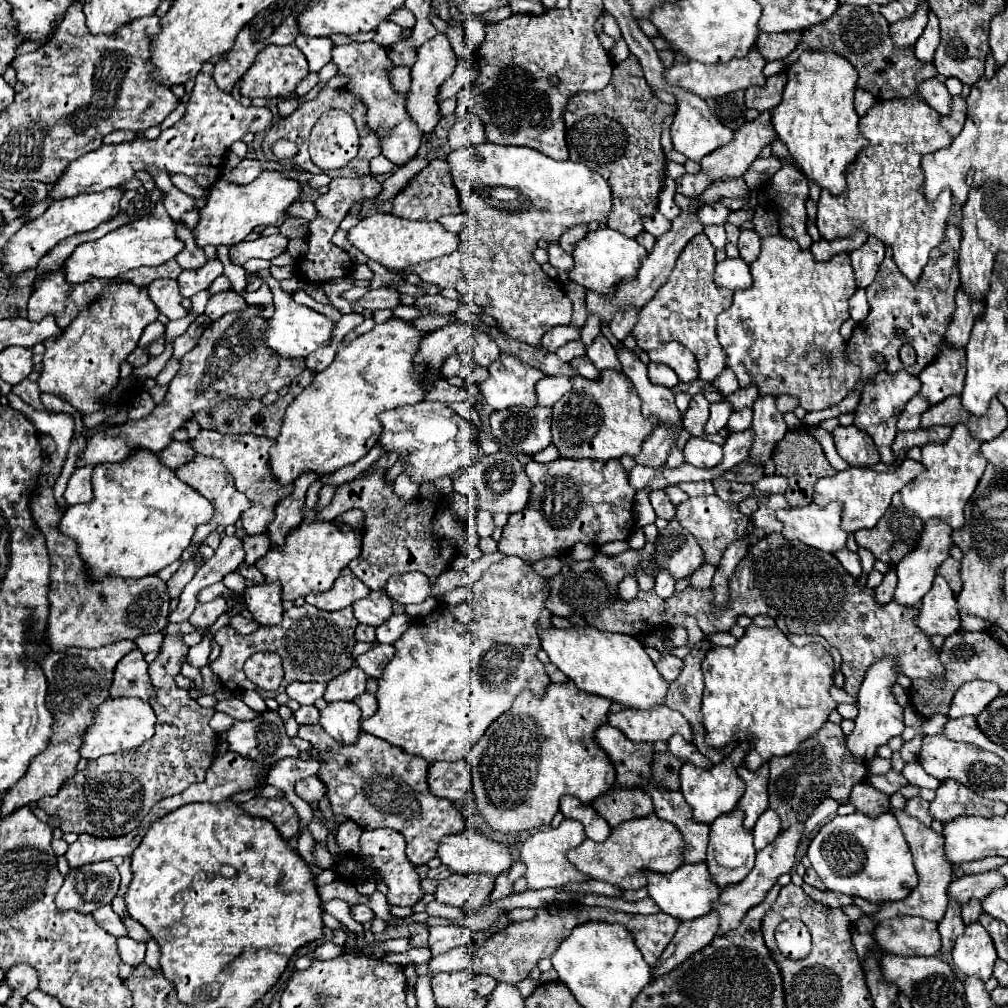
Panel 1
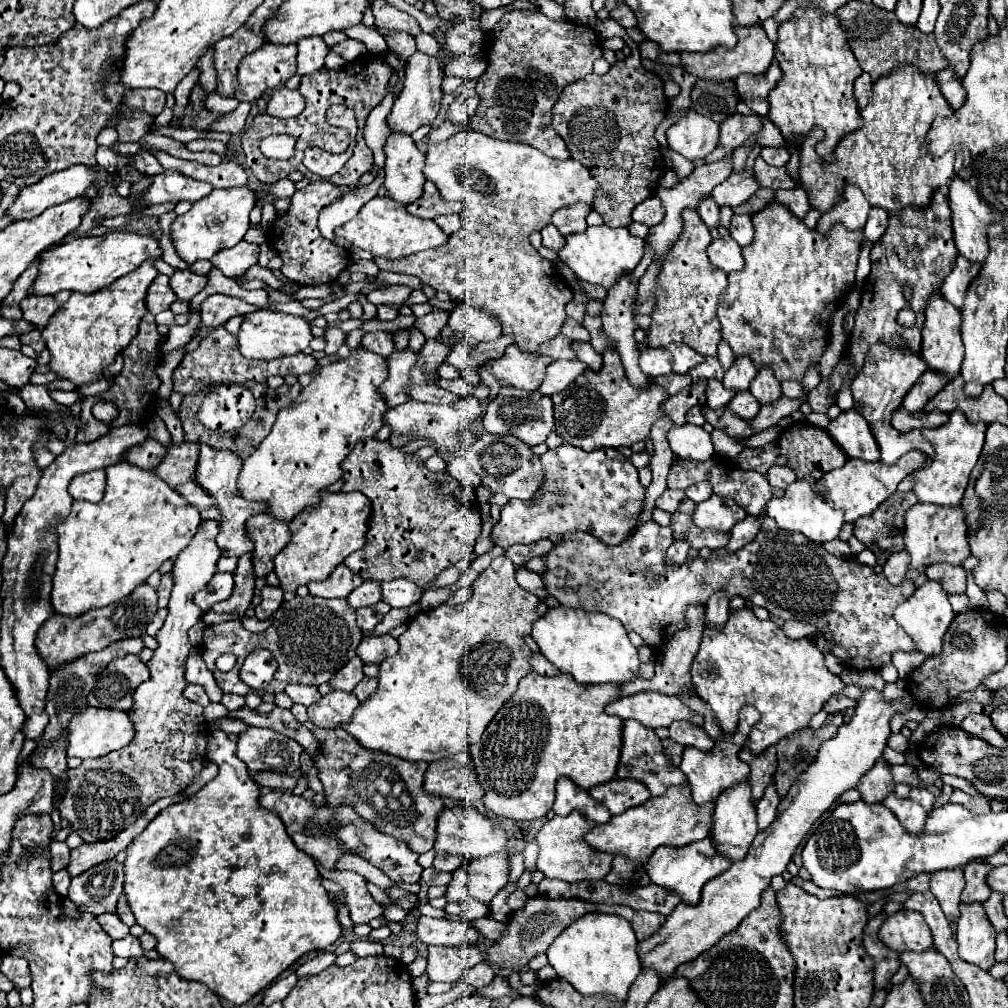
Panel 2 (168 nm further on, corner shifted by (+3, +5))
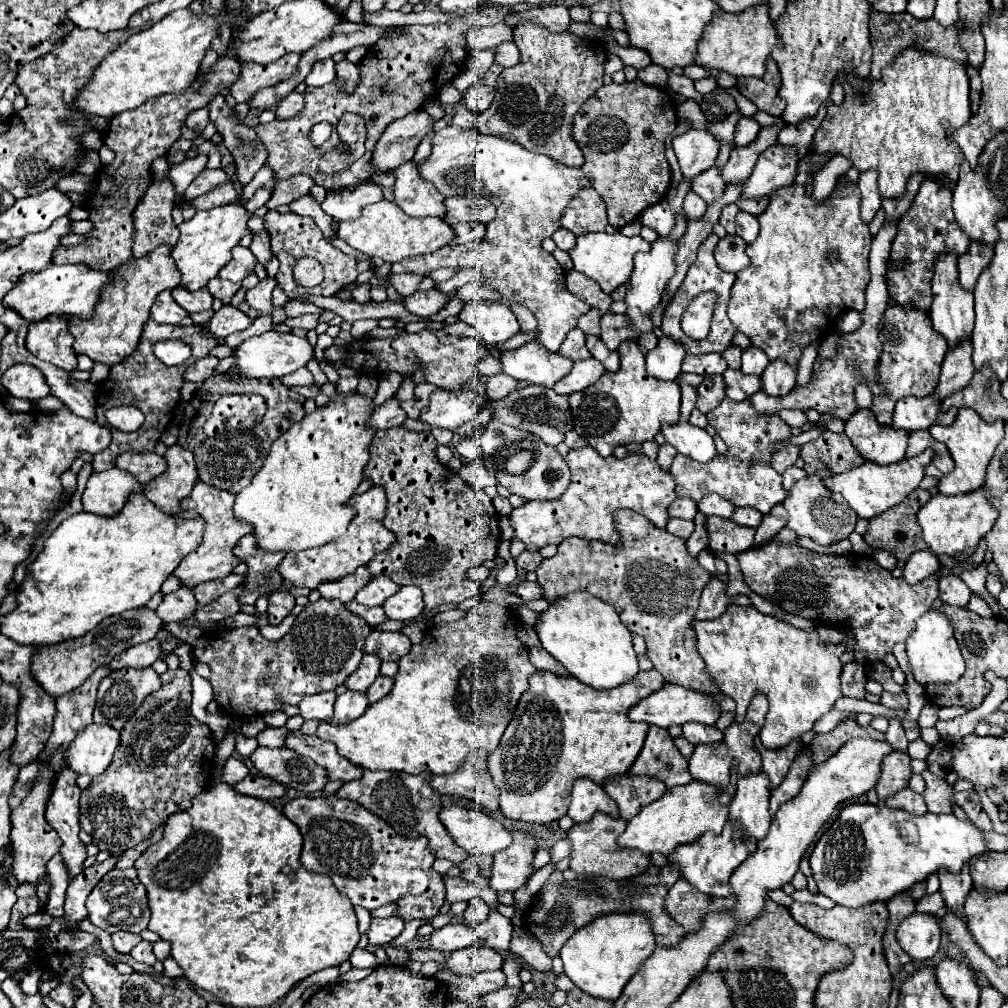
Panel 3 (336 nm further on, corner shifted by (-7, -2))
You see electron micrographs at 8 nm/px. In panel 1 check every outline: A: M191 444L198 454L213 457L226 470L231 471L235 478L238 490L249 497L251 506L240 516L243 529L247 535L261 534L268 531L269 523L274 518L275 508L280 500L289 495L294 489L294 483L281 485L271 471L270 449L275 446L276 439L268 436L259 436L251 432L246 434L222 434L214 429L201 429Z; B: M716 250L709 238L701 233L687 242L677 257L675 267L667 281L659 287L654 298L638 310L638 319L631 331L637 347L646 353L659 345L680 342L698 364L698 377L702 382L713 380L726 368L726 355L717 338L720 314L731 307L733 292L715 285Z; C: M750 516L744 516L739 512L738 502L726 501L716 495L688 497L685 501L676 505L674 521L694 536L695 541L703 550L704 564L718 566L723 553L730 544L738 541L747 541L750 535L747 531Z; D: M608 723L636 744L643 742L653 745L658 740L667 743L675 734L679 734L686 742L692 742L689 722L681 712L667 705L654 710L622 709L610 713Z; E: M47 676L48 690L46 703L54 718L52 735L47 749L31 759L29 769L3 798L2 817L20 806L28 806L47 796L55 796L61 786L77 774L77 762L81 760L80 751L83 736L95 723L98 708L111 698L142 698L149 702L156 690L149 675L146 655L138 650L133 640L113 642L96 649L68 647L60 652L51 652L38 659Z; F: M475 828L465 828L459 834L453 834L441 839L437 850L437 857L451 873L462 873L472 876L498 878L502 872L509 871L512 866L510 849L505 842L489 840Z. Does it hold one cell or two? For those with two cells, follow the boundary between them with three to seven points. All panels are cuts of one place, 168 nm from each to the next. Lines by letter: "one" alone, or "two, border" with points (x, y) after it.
A: one
B: one
C: one
D: one
E: two, border (135, 646), (116, 664), (108, 690), (109, 696)
F: one

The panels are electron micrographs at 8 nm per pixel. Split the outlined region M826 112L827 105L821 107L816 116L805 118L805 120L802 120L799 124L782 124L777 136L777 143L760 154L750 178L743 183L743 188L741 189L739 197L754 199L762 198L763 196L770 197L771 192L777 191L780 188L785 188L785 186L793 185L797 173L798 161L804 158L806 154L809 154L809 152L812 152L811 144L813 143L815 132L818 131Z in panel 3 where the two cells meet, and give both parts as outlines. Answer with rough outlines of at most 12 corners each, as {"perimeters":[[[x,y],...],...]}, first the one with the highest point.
{"perimeters":[[[827,112],[796,125],[782,124],[777,144],[795,148],[798,159],[812,152],[811,144]],[[777,143],[760,154],[739,197],[770,197],[793,185],[795,148]]]}

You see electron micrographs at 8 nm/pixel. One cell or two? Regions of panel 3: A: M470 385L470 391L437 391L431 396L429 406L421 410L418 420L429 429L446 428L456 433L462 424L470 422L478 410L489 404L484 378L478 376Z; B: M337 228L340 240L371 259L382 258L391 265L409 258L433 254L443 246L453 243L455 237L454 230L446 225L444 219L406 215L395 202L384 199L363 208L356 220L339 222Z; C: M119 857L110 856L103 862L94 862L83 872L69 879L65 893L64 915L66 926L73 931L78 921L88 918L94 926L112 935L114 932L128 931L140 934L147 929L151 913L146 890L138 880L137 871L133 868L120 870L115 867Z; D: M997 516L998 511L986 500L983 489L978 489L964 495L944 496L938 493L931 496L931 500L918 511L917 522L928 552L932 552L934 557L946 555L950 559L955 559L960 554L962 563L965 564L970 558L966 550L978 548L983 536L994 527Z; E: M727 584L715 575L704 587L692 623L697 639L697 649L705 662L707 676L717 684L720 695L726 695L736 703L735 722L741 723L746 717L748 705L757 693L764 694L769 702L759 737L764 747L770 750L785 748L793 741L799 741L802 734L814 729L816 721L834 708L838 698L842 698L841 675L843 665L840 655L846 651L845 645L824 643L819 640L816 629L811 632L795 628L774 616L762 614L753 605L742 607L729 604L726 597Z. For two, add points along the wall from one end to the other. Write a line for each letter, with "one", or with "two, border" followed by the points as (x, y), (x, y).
A: one
B: one
C: two, border (114, 867), (93, 886), (87, 895), (84, 902), (87, 917)
D: one
E: two, border (729, 604), (716, 618), (701, 618), (694, 621)

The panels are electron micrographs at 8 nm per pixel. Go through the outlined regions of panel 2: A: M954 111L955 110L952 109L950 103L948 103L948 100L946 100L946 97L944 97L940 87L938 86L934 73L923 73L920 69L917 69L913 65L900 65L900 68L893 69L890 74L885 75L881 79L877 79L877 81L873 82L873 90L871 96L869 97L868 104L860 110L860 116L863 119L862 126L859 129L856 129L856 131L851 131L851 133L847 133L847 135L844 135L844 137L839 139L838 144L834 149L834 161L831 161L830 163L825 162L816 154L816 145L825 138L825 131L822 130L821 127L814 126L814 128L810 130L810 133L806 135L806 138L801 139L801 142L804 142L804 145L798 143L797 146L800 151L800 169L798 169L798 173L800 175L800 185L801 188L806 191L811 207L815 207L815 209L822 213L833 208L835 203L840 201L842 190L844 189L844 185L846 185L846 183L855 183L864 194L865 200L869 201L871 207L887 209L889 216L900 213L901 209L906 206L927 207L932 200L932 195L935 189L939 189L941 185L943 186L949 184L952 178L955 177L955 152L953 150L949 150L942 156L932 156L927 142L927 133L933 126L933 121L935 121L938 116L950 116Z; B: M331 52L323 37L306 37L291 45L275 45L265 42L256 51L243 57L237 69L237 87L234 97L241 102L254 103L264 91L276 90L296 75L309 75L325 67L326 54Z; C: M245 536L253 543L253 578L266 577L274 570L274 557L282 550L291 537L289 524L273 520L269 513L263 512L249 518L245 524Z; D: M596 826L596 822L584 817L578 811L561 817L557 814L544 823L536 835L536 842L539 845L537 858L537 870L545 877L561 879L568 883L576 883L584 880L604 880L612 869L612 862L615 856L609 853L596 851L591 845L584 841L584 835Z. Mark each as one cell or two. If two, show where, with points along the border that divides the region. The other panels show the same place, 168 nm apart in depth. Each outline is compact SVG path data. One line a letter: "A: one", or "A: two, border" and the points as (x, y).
A: one
B: two, border (295, 44), (296, 59), (295, 73)
C: one
D: one

